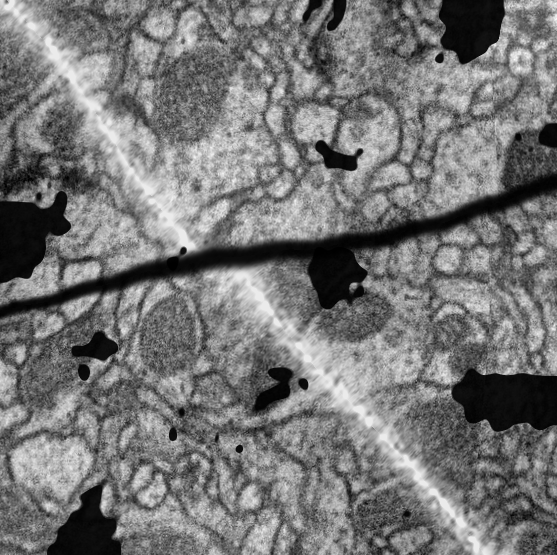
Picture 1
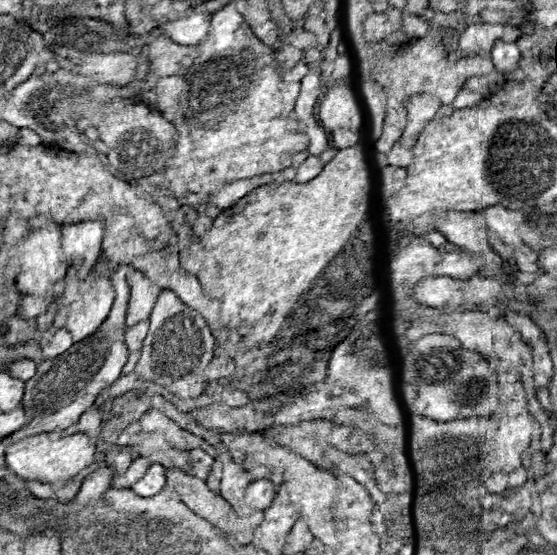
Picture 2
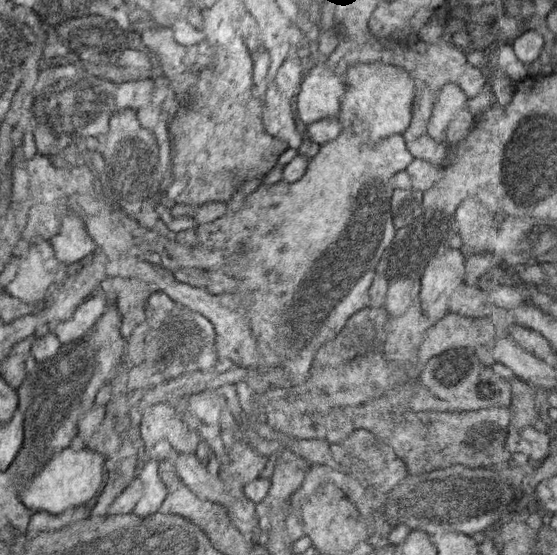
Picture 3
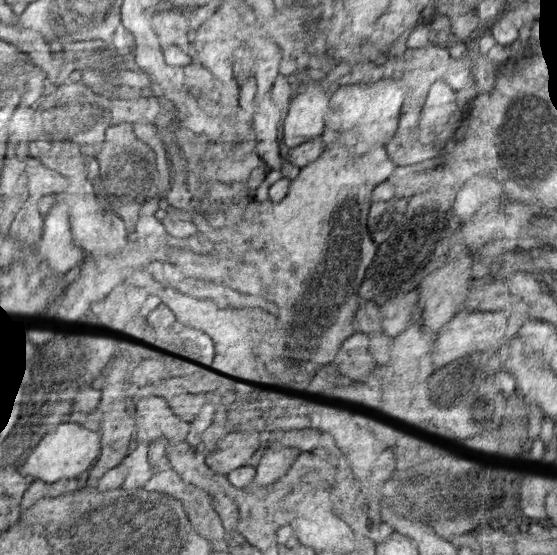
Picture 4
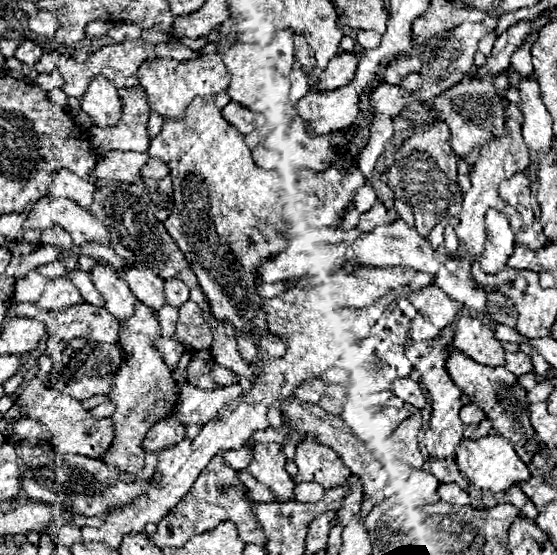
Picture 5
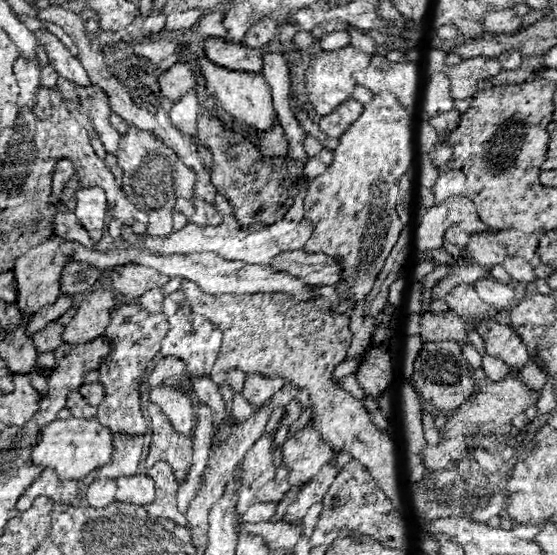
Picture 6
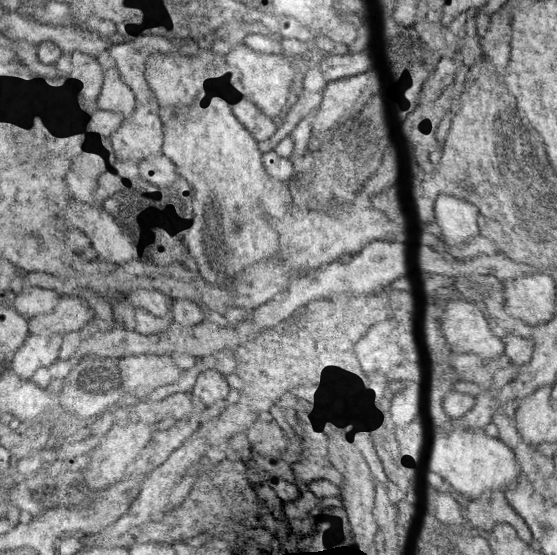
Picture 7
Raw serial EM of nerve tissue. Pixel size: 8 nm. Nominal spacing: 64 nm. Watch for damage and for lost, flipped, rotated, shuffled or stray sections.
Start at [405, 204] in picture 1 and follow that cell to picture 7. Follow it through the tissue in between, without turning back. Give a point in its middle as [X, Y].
[107, 183]

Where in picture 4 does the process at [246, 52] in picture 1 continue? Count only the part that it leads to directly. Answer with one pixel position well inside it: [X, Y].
[249, 89]

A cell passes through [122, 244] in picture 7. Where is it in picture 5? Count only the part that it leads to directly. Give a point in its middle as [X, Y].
[82, 225]

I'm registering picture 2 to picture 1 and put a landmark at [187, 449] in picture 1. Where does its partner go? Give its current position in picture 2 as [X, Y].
[188, 445]

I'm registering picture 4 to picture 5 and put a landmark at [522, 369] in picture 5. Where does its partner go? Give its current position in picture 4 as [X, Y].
[36, 340]

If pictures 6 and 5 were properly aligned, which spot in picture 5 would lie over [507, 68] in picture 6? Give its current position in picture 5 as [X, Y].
[29, 67]

